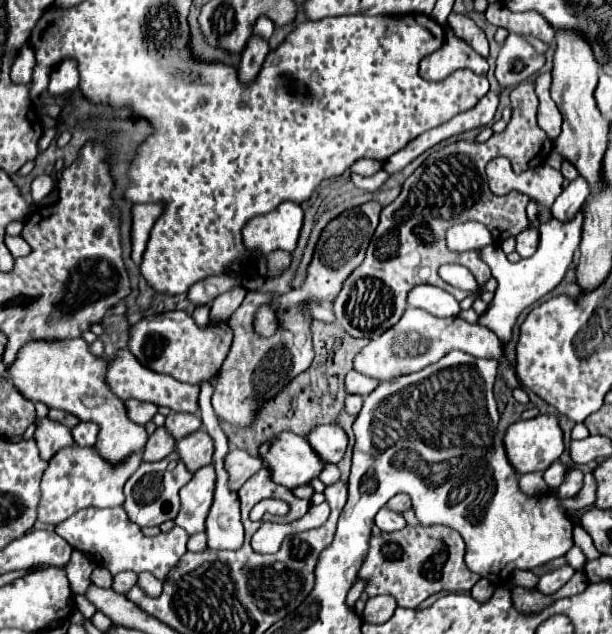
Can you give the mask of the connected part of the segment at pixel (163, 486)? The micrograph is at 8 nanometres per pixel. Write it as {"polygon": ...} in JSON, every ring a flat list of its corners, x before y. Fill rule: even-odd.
{"polygon":[[172,452,160,462,152,462,152,464,144,462,124,486,124,494,126,494,124,508,130,520,134,520,140,526,160,526,166,520,174,520,176,512,180,512,178,490,184,484,188,484,190,478,192,478,192,472,184,466,182,458,176,452],[142,480,144,480,144,494,142,494]]}

